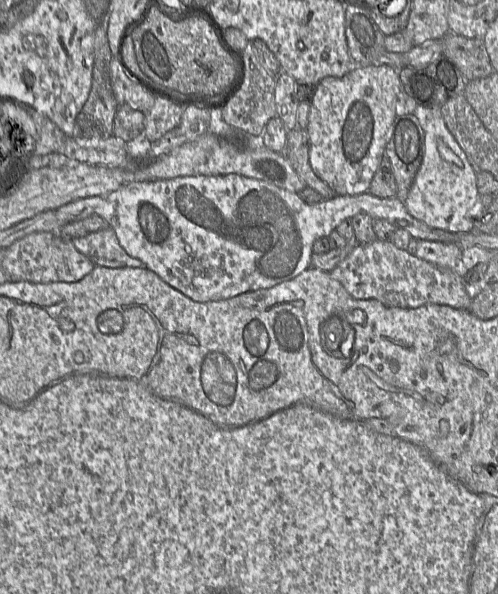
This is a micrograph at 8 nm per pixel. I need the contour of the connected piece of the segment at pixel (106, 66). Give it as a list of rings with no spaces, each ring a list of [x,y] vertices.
[[[109,43],[103,44],[97,50],[91,91],[76,117],[72,137],[91,139],[113,136],[118,103],[114,97],[110,79],[112,58]]]

